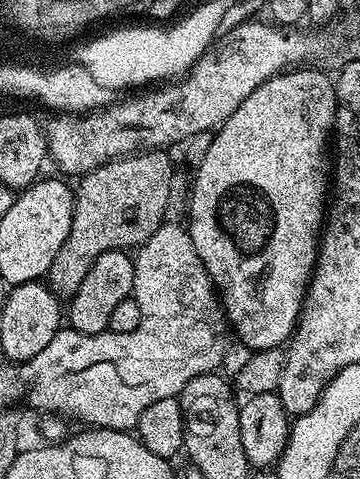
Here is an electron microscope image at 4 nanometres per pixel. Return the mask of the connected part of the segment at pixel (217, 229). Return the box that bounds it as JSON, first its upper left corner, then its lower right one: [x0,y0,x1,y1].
[188,67,338,350]

